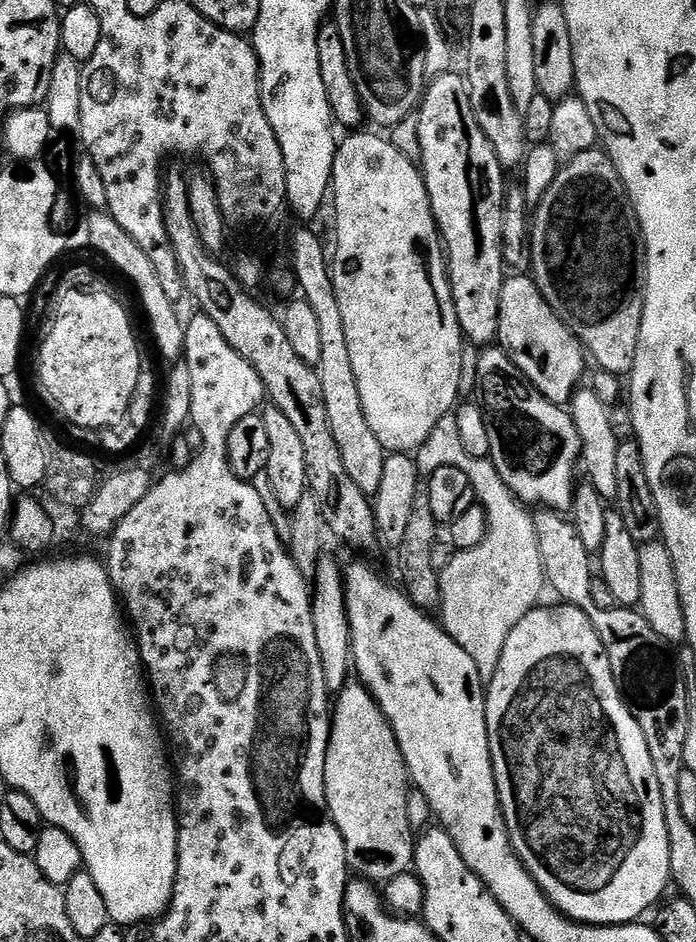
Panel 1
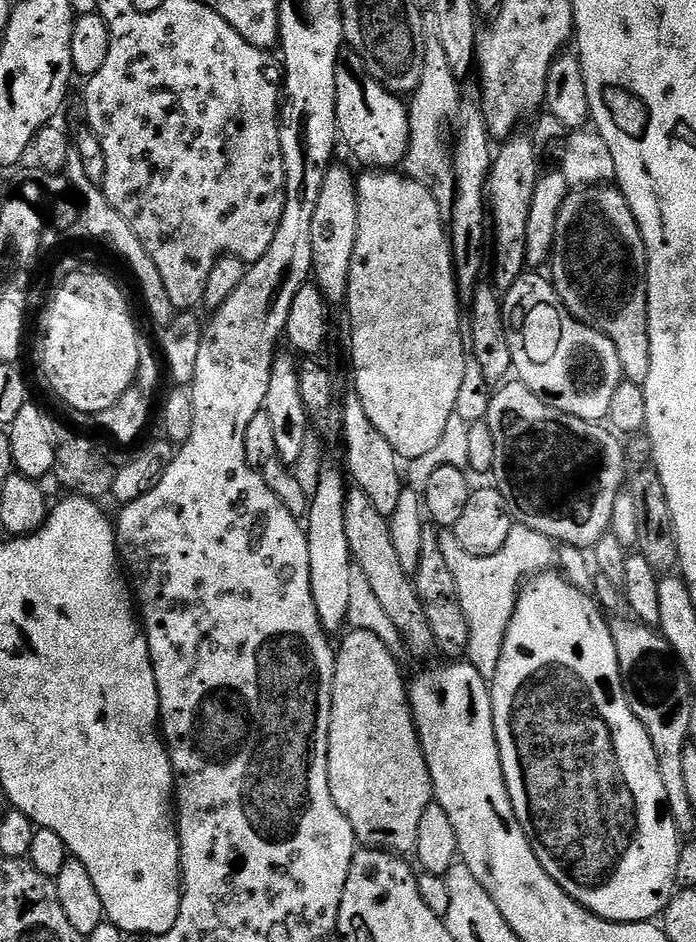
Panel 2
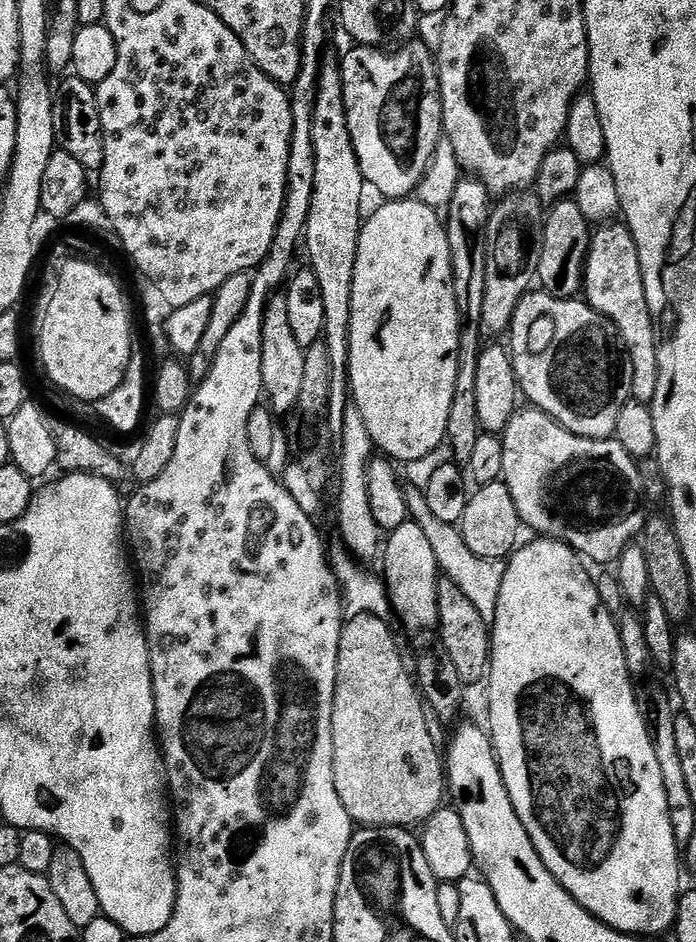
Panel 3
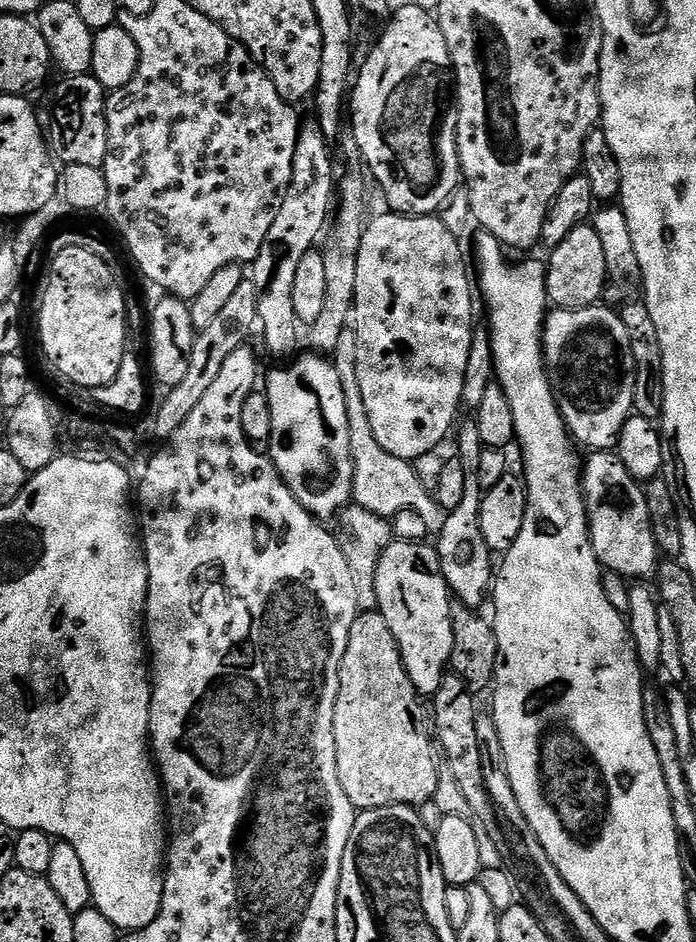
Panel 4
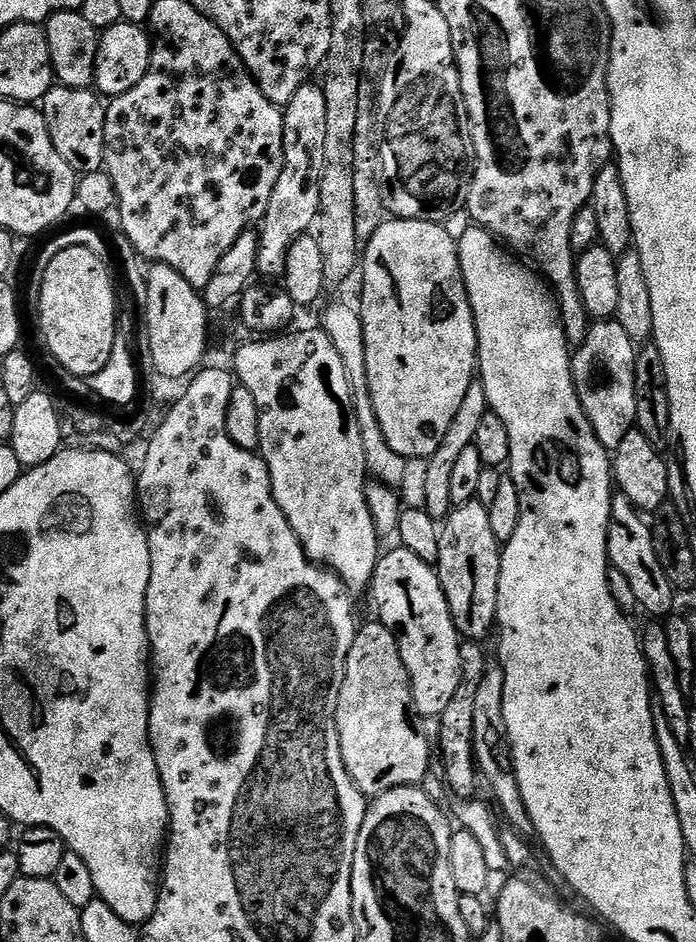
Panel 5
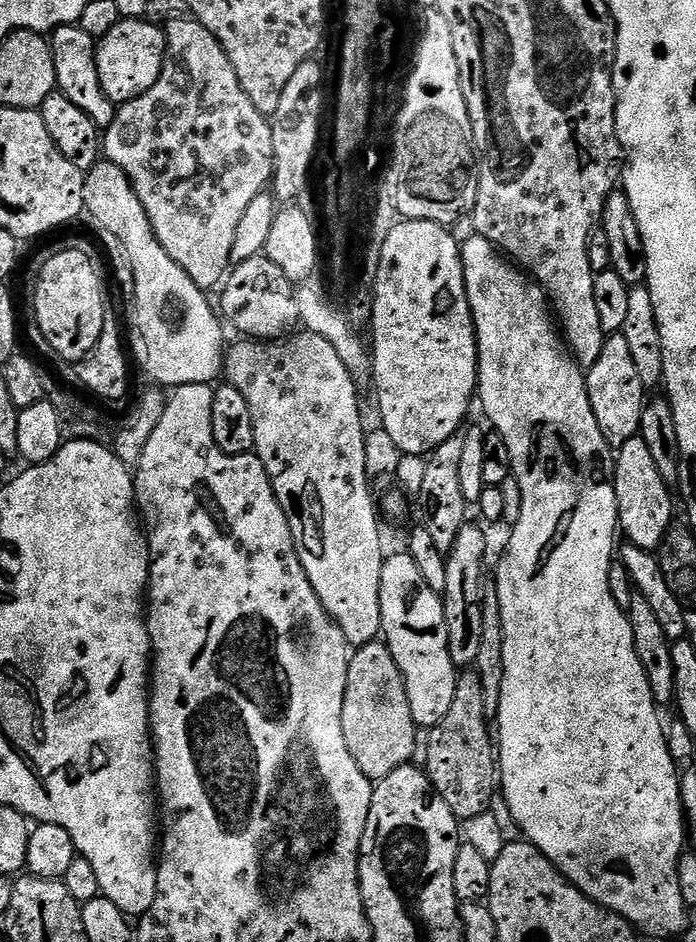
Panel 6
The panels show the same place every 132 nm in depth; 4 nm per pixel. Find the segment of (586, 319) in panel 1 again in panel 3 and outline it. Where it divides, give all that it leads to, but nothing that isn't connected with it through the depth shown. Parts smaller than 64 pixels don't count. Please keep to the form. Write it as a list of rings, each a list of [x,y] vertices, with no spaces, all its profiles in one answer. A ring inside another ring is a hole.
[[[605,222],[591,233],[588,256],[584,259],[583,299],[602,314],[620,333],[627,359],[630,361],[632,399],[651,405],[658,390],[657,317],[650,310],[646,286],[642,282],[642,262],[632,232],[623,222]]]

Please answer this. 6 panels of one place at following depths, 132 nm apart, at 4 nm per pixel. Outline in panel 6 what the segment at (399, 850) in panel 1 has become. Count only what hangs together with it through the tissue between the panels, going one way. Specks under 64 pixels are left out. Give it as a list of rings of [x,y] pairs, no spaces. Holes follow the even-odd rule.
[[[383,642],[359,645],[348,661],[346,694],[342,702],[342,734],[346,738],[346,746],[350,746],[350,754],[354,754],[354,762],[358,762],[358,770],[373,782],[386,778],[386,774],[394,774],[394,770],[413,759],[411,756],[415,752],[417,755],[416,732],[418,725],[410,714],[406,686],[398,670],[398,662],[394,662],[394,654],[390,654],[388,645]]]

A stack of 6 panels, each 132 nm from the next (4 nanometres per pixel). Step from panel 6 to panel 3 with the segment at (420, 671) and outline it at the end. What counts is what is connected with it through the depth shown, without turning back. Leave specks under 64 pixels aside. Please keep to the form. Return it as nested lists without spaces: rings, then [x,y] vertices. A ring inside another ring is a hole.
[[[411,518],[398,530],[394,530],[382,548],[384,558],[384,575],[388,598],[392,611],[409,628],[416,632],[419,628],[435,629],[440,623],[438,614],[438,567],[433,547],[422,529]]]

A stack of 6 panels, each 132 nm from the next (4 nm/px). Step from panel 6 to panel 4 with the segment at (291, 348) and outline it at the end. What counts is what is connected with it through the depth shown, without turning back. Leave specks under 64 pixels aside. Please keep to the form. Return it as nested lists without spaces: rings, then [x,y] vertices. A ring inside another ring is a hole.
[[[320,354],[307,355],[297,355],[288,362],[293,364],[276,368],[268,376],[270,442],[266,452],[300,505],[311,516],[328,522],[332,515],[342,513],[353,499],[350,423],[333,361]]]

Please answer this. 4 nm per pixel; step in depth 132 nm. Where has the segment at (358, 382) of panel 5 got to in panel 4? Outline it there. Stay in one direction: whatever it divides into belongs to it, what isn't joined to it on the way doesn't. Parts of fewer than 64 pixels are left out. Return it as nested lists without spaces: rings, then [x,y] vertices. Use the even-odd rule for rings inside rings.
[[[344,331],[332,353],[332,361],[338,370],[350,423],[350,452],[354,466],[352,497],[355,505],[387,520],[399,513],[402,508],[412,508],[416,514],[421,515],[421,519],[424,519],[428,532],[434,536],[439,535],[445,525],[447,512],[437,503],[431,492],[436,490],[442,476],[443,457],[437,451],[427,452],[411,464],[409,461],[395,458],[378,444],[378,440],[373,436],[369,415],[366,414],[365,402],[362,400],[362,390],[358,384],[357,340],[353,331]],[[412,468],[421,486],[412,486]]]

